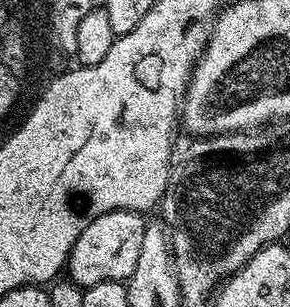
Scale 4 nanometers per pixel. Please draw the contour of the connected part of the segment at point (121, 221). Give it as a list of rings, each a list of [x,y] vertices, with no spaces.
[[[113,211],[96,217],[96,221],[92,221],[80,237],[76,237],[76,245],[72,245],[65,265],[69,282],[85,289],[109,279],[117,283],[128,280],[139,260],[146,225],[147,220],[137,211]]]

